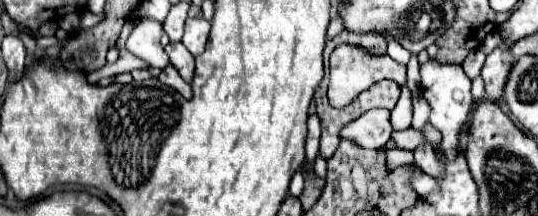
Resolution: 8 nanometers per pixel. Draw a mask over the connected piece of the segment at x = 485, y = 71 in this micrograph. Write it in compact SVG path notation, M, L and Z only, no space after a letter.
M504 48L494 50L486 58L484 68L482 68L482 78L486 84L486 98L488 100L496 102L502 96L502 88L506 84L506 76L510 72L512 62L514 62L514 58L512 58L510 50L504 50Z

